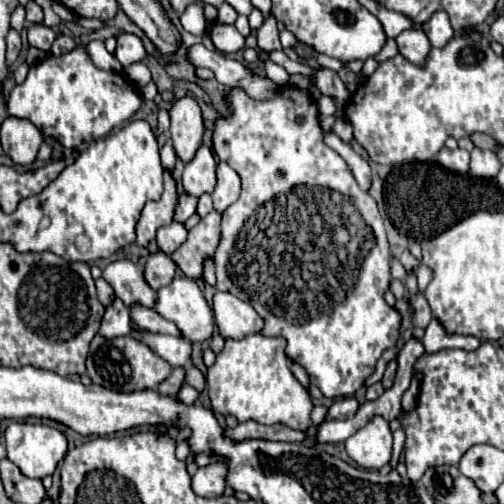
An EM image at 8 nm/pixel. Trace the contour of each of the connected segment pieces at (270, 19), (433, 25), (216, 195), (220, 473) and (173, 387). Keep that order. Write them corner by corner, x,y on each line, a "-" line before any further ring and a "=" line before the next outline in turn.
268,13
268,15
266,15
264,25
258,29
256,37
258,37
258,47
260,47
262,51
266,51
266,53
270,53
270,51
274,51
274,49
282,49
280,39
278,39
276,19
274,19
274,15
272,15
272,13
=
438,11
436,15
432,15
432,19
422,25
422,31
428,35
432,47
438,47
438,49
446,47
446,43
454,35
450,19
448,19
448,15
444,15
444,11
=
224,161
218,163
216,175
218,175
218,183
216,183
216,189
212,193
212,201
214,201
214,209
222,213
228,205
232,205
238,199
238,195
240,195
240,177
=
210,463
206,467
198,467
192,477
192,489
200,497
220,497
226,487
228,467
224,463
=
178,367
178,369
174,369
174,373
168,379
164,379
164,383
158,385
158,393
160,395
176,395
180,391
182,383
184,383
184,369

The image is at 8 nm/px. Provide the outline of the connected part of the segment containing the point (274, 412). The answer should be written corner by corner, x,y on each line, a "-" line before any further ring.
260,333
246,335
246,339
226,339
224,351
216,357
216,363
208,369
208,375
206,375
206,387
208,387
208,395
212,401
212,409
222,415
226,415
226,413
234,415
238,419
238,423
252,419
252,421
264,423
264,425
280,423
280,425
286,425
296,431
310,429
312,427
310,413
312,413
314,403
312,403
306,387
302,387
298,383
298,379
292,375
284,347
286,347
286,343
282,337
264,337

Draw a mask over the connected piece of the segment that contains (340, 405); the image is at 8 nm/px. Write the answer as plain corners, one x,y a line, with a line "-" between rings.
344,397
340,401
334,401
328,409
328,419
352,419
358,411
360,403
354,397

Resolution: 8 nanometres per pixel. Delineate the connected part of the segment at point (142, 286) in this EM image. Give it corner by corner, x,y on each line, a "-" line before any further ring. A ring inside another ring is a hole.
114,261
104,269
102,275
114,289
116,297
124,301
126,307
142,305
154,309
156,305
156,291
146,283
144,271
140,265
132,261

